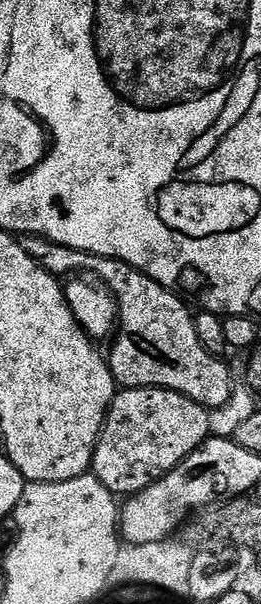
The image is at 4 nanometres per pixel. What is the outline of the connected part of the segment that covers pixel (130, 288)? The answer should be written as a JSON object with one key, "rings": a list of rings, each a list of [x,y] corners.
{"rings":[[[36,237],[22,238],[20,245],[51,275],[69,277],[74,273],[88,273],[107,284],[117,300],[119,320],[113,348],[107,351],[107,362],[109,372],[122,388],[162,387],[178,391],[206,409],[223,406],[232,397],[234,382],[230,364],[213,355],[199,341],[194,312],[189,312],[190,304],[182,296],[118,259],[88,255]]]}

